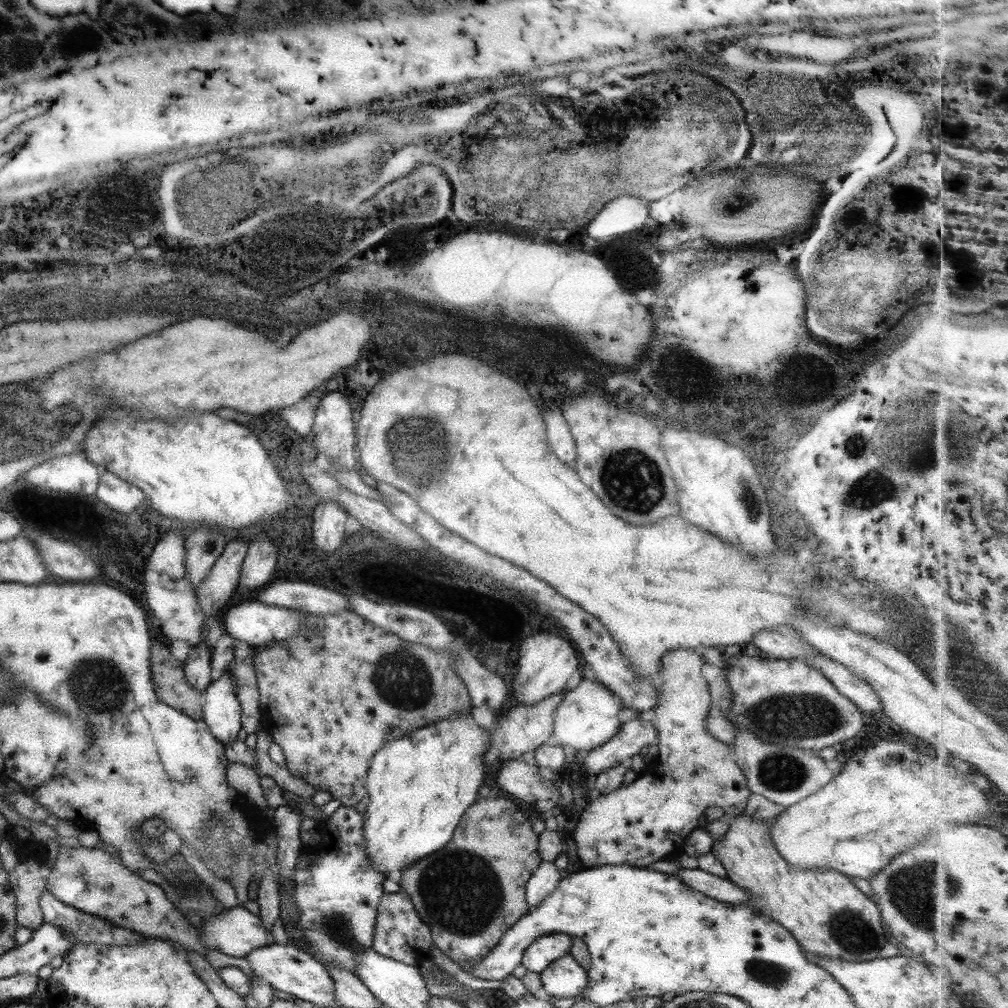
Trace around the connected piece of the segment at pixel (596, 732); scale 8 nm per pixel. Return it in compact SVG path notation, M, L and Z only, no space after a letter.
M583 678L576 688L564 692L564 698L554 712L554 732L562 748L568 752L590 751L611 740L620 730L620 712L624 708L618 703L610 687L596 680Z

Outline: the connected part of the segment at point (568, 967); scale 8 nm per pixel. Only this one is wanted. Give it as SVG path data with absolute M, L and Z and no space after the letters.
M566 955L546 967L541 973L544 997L580 998L588 984L588 973L572 955Z

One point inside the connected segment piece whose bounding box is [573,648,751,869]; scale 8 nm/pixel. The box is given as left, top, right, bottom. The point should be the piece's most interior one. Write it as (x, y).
(647, 820)

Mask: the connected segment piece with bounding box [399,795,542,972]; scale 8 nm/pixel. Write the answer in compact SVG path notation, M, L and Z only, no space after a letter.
M504 795L477 800L466 809L452 840L447 842L444 848L402 869L399 883L401 890L408 893L414 909L430 927L434 946L460 964L464 971L470 972L470 967L484 959L500 942L503 934L530 911L525 900L526 884L542 862L542 857L538 853L539 836L529 822L528 816L520 810L514 800Z

